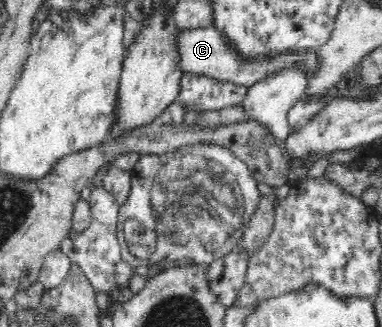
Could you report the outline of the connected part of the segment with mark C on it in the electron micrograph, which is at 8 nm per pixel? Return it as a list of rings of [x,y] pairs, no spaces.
[[[209,26],[209,28],[187,29],[179,36],[179,63],[183,72],[205,73],[221,81],[235,83],[241,87],[251,87],[256,82],[265,80],[281,73],[283,69],[302,70],[307,81],[313,77],[321,66],[317,48],[307,49],[287,49],[269,55],[259,55],[258,57],[247,57],[237,49],[228,39],[228,36],[219,27]]]

